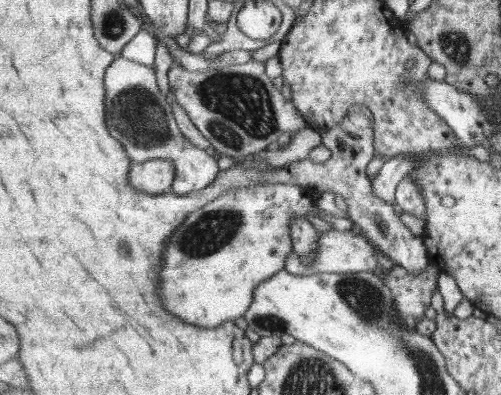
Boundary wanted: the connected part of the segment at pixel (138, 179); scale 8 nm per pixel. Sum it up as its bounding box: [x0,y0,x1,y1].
[130,158,176,195]

